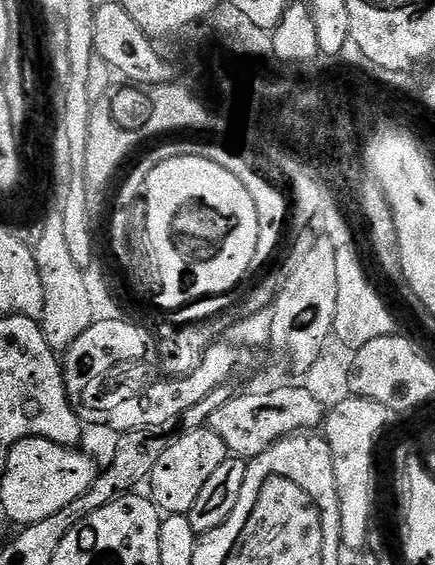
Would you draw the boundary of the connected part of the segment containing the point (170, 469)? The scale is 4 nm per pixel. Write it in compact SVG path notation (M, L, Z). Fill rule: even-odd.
M207 426L200 430L182 432L164 454L160 454L156 466L152 466L152 474L148 481L149 499L158 505L166 516L184 516L190 513L200 489L212 478L212 473L220 466L220 462L228 459L228 453L220 434L216 434Z

